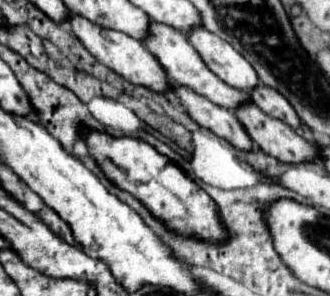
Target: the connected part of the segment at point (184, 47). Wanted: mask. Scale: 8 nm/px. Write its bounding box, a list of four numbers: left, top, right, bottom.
[143,22,249,110]

